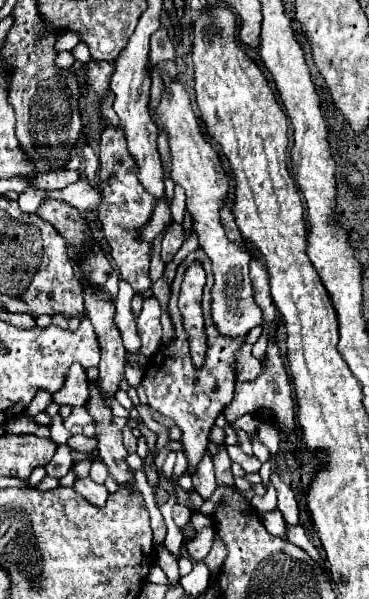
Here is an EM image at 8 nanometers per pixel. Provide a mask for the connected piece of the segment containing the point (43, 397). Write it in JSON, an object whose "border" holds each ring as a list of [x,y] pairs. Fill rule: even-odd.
{"border":[[[40,390],[26,409],[26,415],[32,419],[36,414],[44,411],[51,402],[53,402],[51,394]]]}

